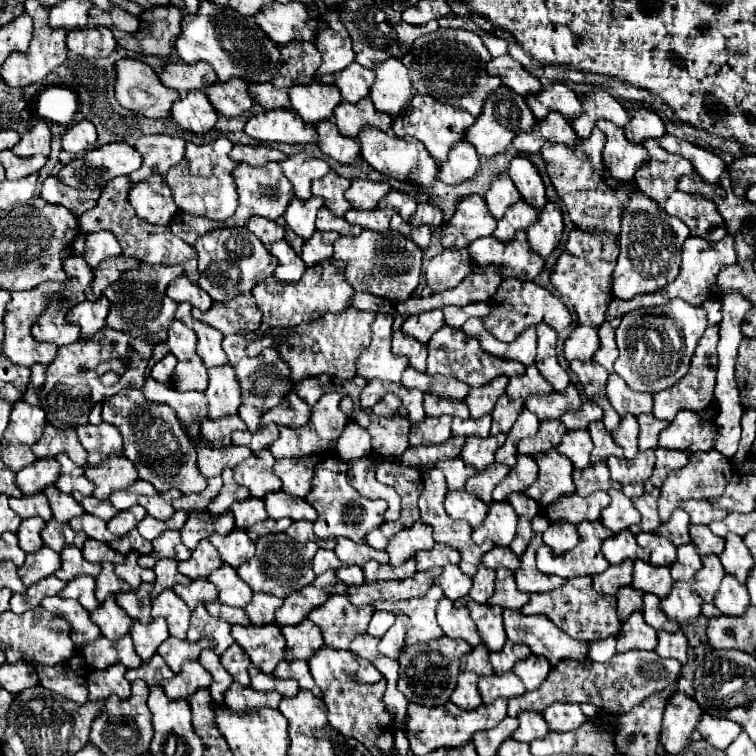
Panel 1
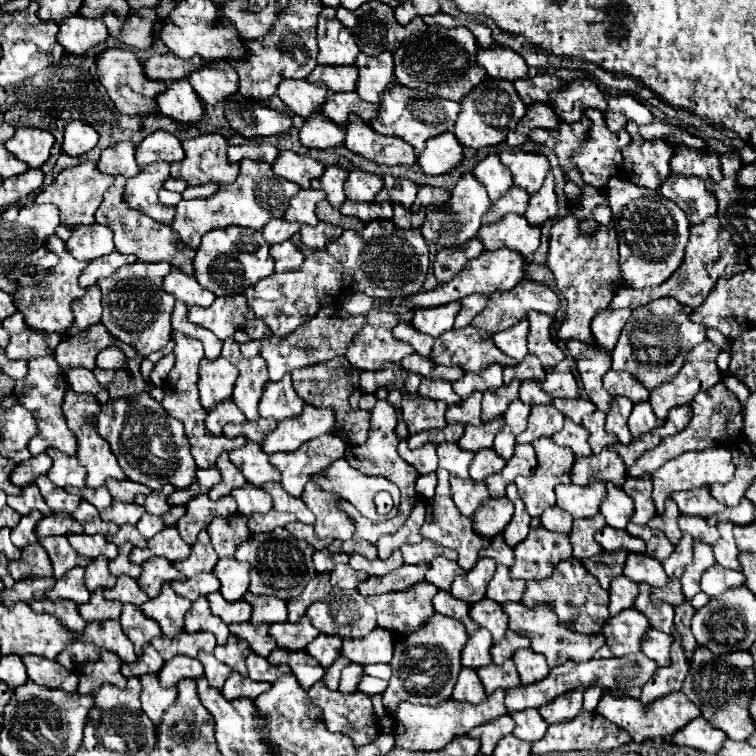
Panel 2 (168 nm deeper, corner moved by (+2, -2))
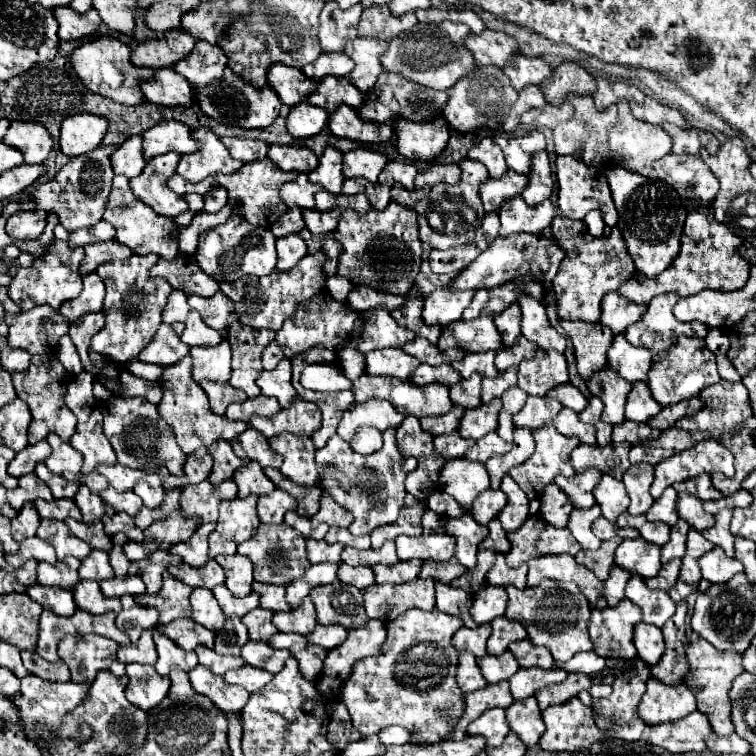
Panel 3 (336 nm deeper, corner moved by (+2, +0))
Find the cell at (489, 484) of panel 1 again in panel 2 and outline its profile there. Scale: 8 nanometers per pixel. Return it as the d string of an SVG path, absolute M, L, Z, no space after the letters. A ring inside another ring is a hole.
M484 449L484 451L478 451L470 463L470 477L480 481L480 479L486 479L488 475L494 475L494 473L500 473L502 467L504 467L504 459L492 449Z

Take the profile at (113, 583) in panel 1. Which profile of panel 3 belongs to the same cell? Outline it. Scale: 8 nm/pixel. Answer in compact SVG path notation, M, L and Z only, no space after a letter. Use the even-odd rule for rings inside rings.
M92 551L86 559L82 559L78 573L80 579L92 579L92 581L106 581L114 577L114 571L108 561L108 553L104 551Z

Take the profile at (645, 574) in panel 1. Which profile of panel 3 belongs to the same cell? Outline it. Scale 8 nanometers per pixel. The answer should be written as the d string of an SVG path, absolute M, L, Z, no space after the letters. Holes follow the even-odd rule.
M624 539L622 545L616 549L614 561L618 567L626 569L632 575L640 575L644 579L656 577L662 563L660 563L660 547L638 539Z

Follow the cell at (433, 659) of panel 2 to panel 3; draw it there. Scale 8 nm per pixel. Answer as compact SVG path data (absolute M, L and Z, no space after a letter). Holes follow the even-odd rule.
M408 609L394 621L388 621L388 639L382 655L356 661L340 689L340 701L348 707L352 725L362 735L374 735L388 725L400 725L408 731L420 731L422 745L442 741L464 709L462 691L456 685L458 651L452 645L452 635L460 627L462 621L458 617L438 609ZM442 711L450 715L450 721L442 721Z

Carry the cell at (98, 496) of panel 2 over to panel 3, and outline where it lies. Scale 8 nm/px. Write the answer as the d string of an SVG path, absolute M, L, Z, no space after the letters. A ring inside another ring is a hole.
M92 471L88 475L80 475L80 483L86 485L96 495L100 495L100 491L104 491L104 487L108 487L108 481L100 473L96 473L96 471Z

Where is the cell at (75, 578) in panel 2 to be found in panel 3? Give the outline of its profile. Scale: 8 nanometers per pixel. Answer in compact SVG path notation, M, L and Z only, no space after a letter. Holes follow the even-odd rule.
M66 557L64 563L56 563L56 565L38 563L38 583L72 589L72 585L80 581L78 567L80 567L80 561L76 557Z

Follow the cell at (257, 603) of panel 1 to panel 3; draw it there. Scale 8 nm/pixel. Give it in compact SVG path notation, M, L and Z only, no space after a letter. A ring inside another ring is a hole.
M254 583L252 591L260 595L260 607L262 609L272 609L274 613L286 613L290 609L286 599L284 599L284 587Z

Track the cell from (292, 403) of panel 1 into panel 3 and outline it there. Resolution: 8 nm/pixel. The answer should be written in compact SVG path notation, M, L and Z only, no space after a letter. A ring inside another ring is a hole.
M284 359L274 371L262 371L262 375L256 379L256 385L262 389L262 395L276 397L280 407L288 409L296 399L296 389L292 387L290 379L292 379L290 361Z

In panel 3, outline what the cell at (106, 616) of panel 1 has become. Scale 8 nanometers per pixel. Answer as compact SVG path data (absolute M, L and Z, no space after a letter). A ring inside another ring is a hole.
M80 581L74 585L72 593L74 593L76 607L82 611L88 611L92 615L100 615L100 613L108 613L108 611L120 613L120 599L104 597L100 593L100 585L96 581Z

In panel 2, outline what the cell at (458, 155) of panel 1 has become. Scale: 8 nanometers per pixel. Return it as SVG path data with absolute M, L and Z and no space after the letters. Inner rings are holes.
M452 133L428 139L426 147L418 153L418 165L426 175L442 175L452 171L462 161L462 147Z

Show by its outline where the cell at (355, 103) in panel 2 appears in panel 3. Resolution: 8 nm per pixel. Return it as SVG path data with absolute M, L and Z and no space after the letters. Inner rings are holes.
M324 77L318 89L308 97L308 103L322 107L328 113L334 113L340 105L348 105L360 109L364 105L364 93L360 93L348 77Z

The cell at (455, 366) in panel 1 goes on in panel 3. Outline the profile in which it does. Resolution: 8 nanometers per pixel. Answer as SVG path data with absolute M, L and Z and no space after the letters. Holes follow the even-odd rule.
M482 315L472 321L454 321L452 325L442 327L442 335L438 341L438 349L464 349L466 353L482 353L482 351L500 351L506 349L502 337L492 321L492 317Z

